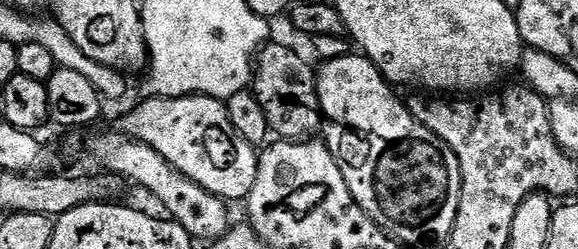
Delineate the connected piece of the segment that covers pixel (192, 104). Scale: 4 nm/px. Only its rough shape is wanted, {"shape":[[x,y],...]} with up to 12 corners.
{"shape":[[208,95],[145,98],[119,130],[225,201],[258,151]]}

